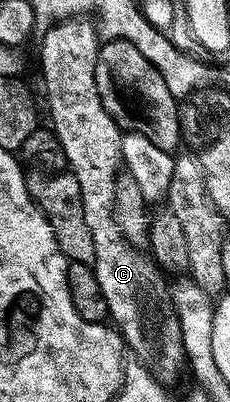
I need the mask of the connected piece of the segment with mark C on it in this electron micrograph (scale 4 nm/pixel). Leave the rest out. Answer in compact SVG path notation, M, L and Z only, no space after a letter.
M86 18L60 20L49 25L50 28L42 36L42 84L46 87L46 104L50 107L49 123L54 133L60 138L60 146L64 146L67 165L72 169L76 182L80 182L80 194L84 202L84 222L88 222L88 230L92 230L92 242L96 246L93 270L100 282L100 290L104 290L104 298L108 302L109 319L113 327L122 333L125 347L134 351L133 359L143 364L152 374L152 378L163 386L171 386L178 380L182 368L187 367L184 338L180 332L180 318L174 309L174 298L171 285L166 285L167 277L161 268L145 251L133 248L126 241L124 231L115 211L115 196L118 193L118 179L123 171L122 138L123 131L118 123L104 110L104 102L100 102L100 94L96 90L96 58L100 47L100 39Z

